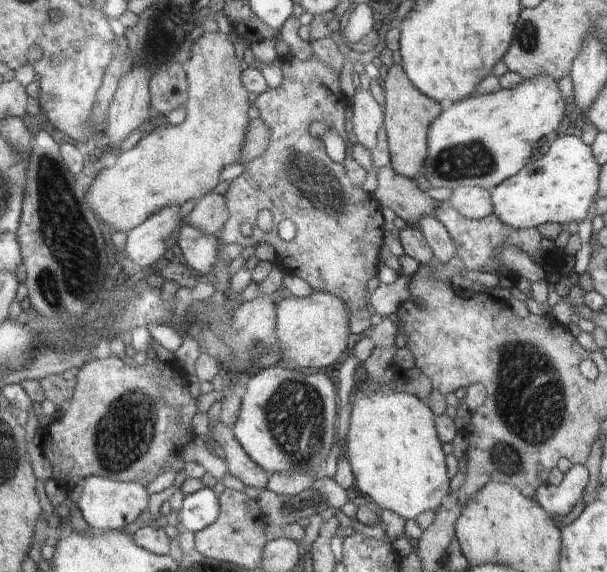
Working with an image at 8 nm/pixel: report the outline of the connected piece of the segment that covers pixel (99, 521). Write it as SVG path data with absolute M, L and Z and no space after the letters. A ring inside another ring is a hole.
M86 477L82 493L80 493L79 510L82 512L86 523L95 531L104 533L107 530L124 529L132 521L138 519L138 515L148 507L148 490L142 483L126 483L114 481L108 477Z

